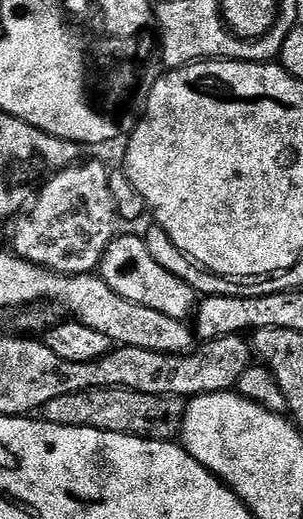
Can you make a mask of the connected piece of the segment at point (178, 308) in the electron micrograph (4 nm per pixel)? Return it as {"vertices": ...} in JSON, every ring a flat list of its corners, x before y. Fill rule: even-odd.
{"vertices":[[119,233,108,244,102,257,100,277,124,300,132,300,132,304,144,304,144,308,152,308,155,312,164,312,164,316,189,319,196,310,196,295,184,280,176,280,172,272,160,268,152,255,148,253,145,237,134,234]]}

